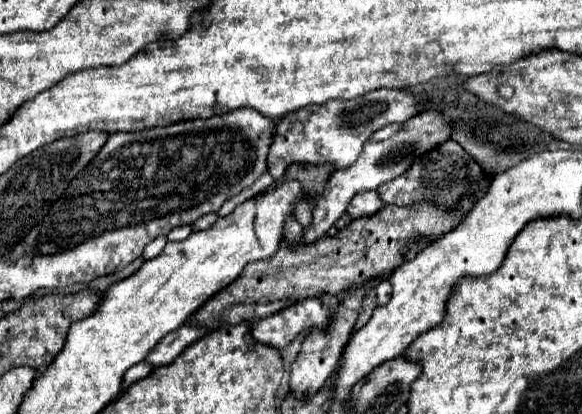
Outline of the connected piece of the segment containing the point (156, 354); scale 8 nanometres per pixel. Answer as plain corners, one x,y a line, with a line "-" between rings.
182,325
180,329
168,333
146,357
146,361
154,367
162,367
172,363
190,343
200,339
206,333
206,329
194,329
192,325

